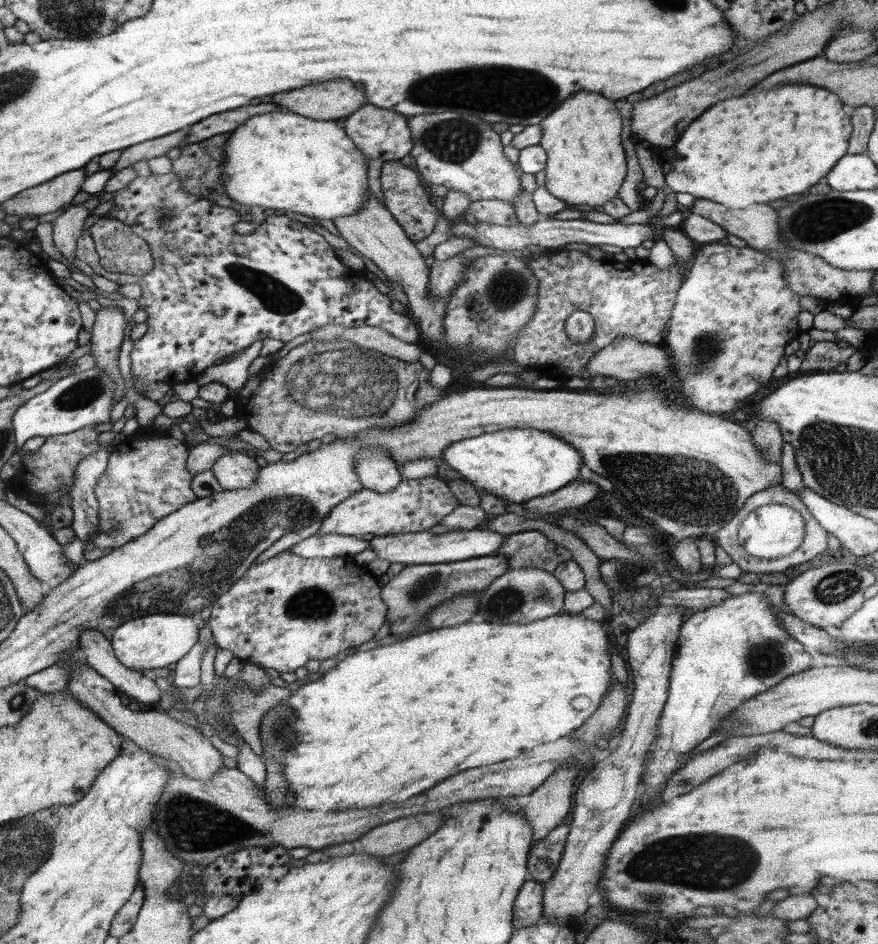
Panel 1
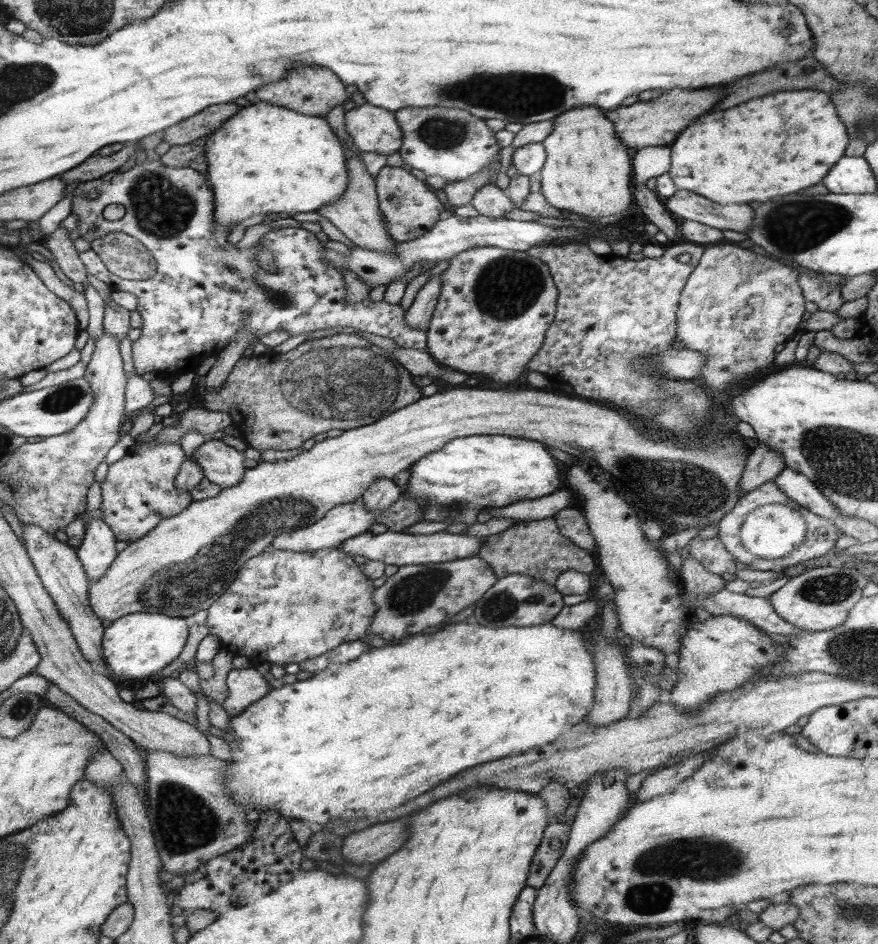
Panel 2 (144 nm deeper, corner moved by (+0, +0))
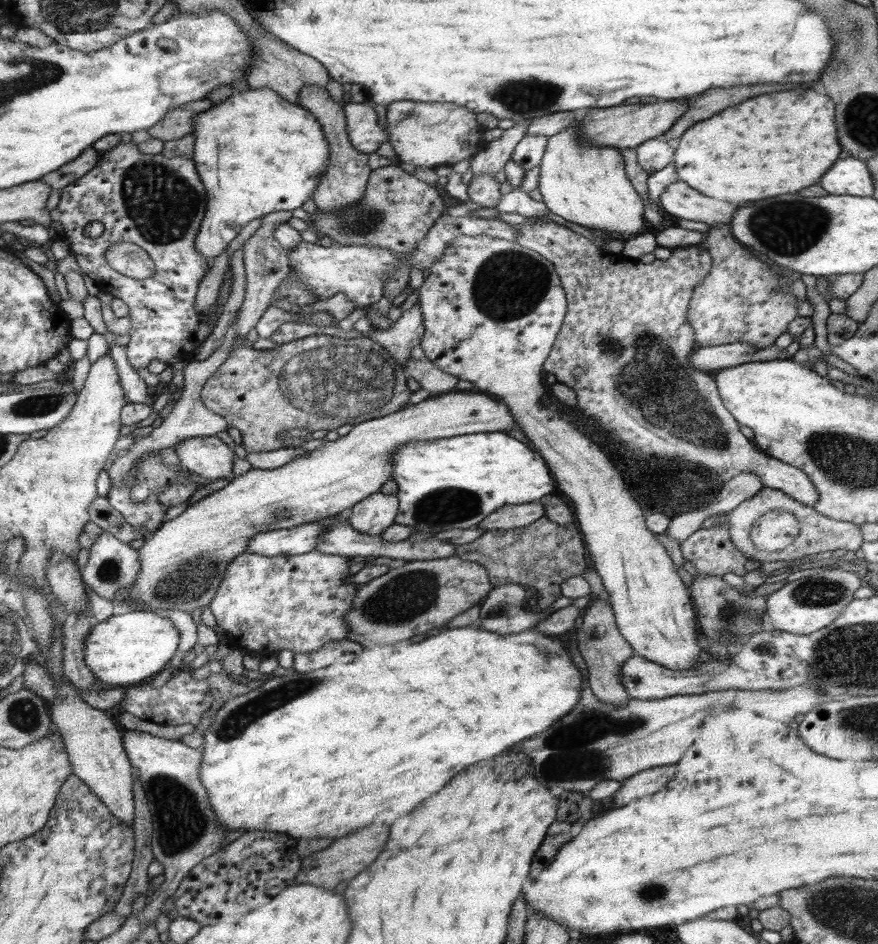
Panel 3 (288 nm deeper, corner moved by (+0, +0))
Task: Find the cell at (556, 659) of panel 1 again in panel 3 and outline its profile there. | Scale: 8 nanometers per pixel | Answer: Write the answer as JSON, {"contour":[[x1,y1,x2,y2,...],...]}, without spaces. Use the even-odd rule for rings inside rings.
{"contour":[[479,626,451,628,435,636,423,638,419,642,405,640,381,648,363,650,353,662,343,666,341,664,327,666,315,672,293,674,283,678,273,676,267,678,265,682,255,684,251,692,225,702,213,716,211,726,205,730,203,746,201,746,201,752,205,754,205,760,201,764,201,780,209,792,213,812,217,812,221,824,225,824,229,832,237,828,243,828,245,832,277,830,283,834,291,834,291,838,335,838,369,824,381,824,381,822,389,824,397,816,403,816,405,812,413,810,413,806,425,800,429,794,435,794,439,788,443,788,445,782,455,776,455,772,463,770,473,762,499,756,501,752,505,752,507,748,511,748,521,740,539,736,543,730,547,730,553,722,563,718,571,708,579,704,583,692,581,688,583,678,579,668,575,668,569,656,569,646,565,646,561,640,555,640,551,634,539,632,535,628,519,634,507,634,507,636,499,636,477,628]]}

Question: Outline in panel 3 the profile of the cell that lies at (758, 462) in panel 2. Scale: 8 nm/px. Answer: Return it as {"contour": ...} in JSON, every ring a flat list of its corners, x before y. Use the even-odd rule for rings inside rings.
{"contour":[[743,470,737,476,733,476,729,482,721,484,719,494,715,496,715,502,705,504,705,506,695,508,695,510,689,510,689,512,685,512,681,516,675,516,669,522,669,528,665,530,665,534,683,542,693,532,699,530,699,524,705,518,709,518,711,514,727,514,727,512,731,512,733,508,737,508,741,502,753,498,763,488,765,488,765,484,757,474,753,474,749,470]]}

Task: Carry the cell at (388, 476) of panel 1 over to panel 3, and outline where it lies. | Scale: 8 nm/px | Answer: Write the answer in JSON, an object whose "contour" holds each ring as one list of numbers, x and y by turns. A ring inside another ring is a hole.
{"contour":[[381,490,361,500,355,508,351,508,349,524,365,534,383,534,393,526,393,518,397,516,399,502,395,494,383,494]]}

